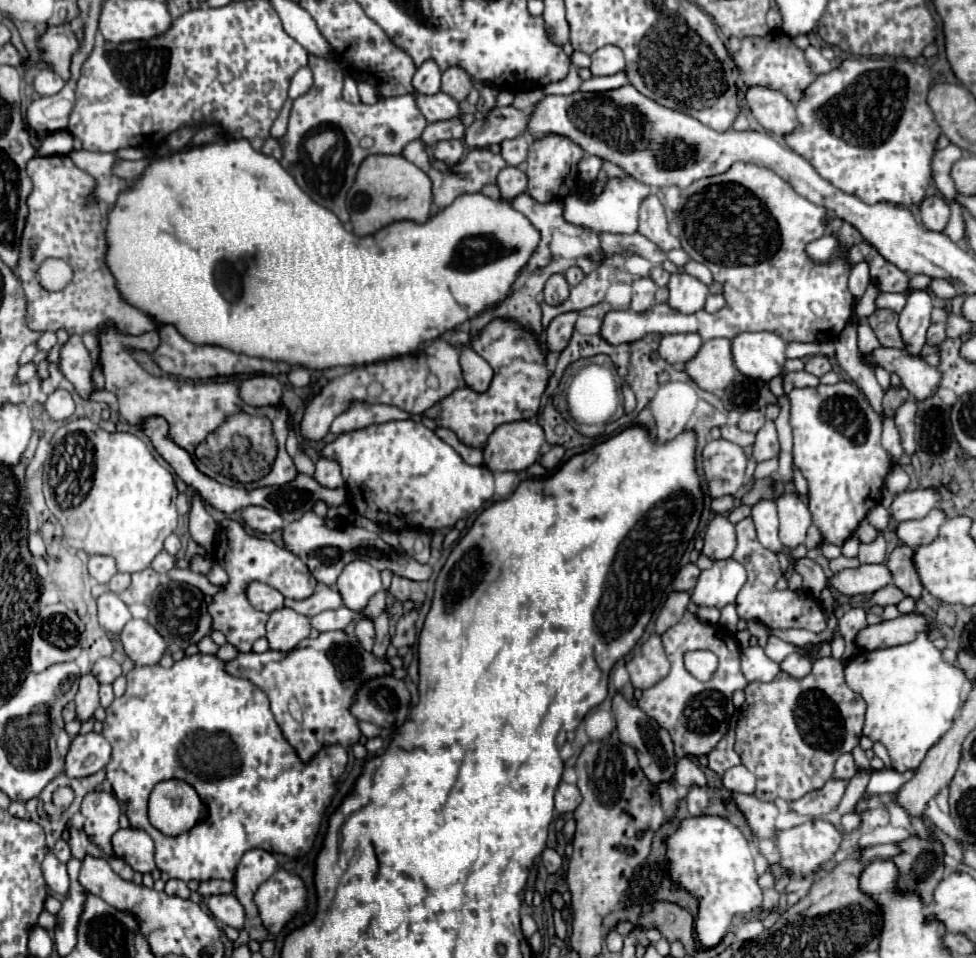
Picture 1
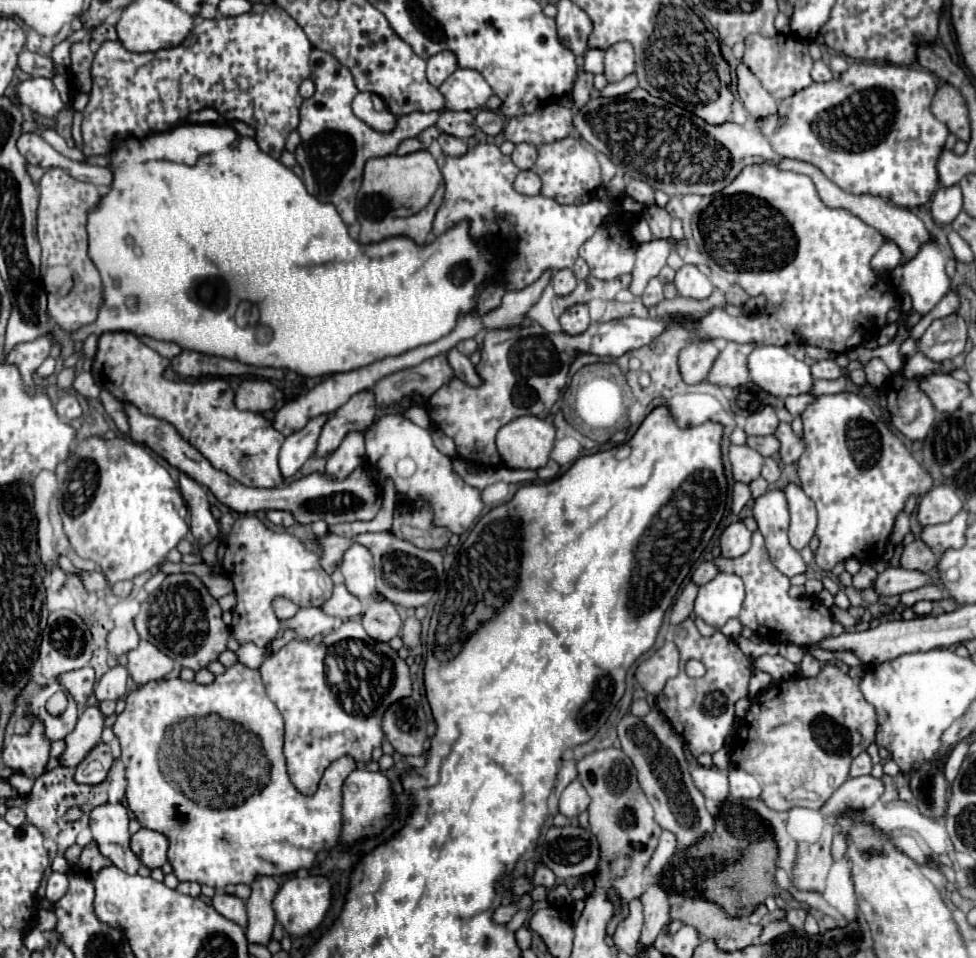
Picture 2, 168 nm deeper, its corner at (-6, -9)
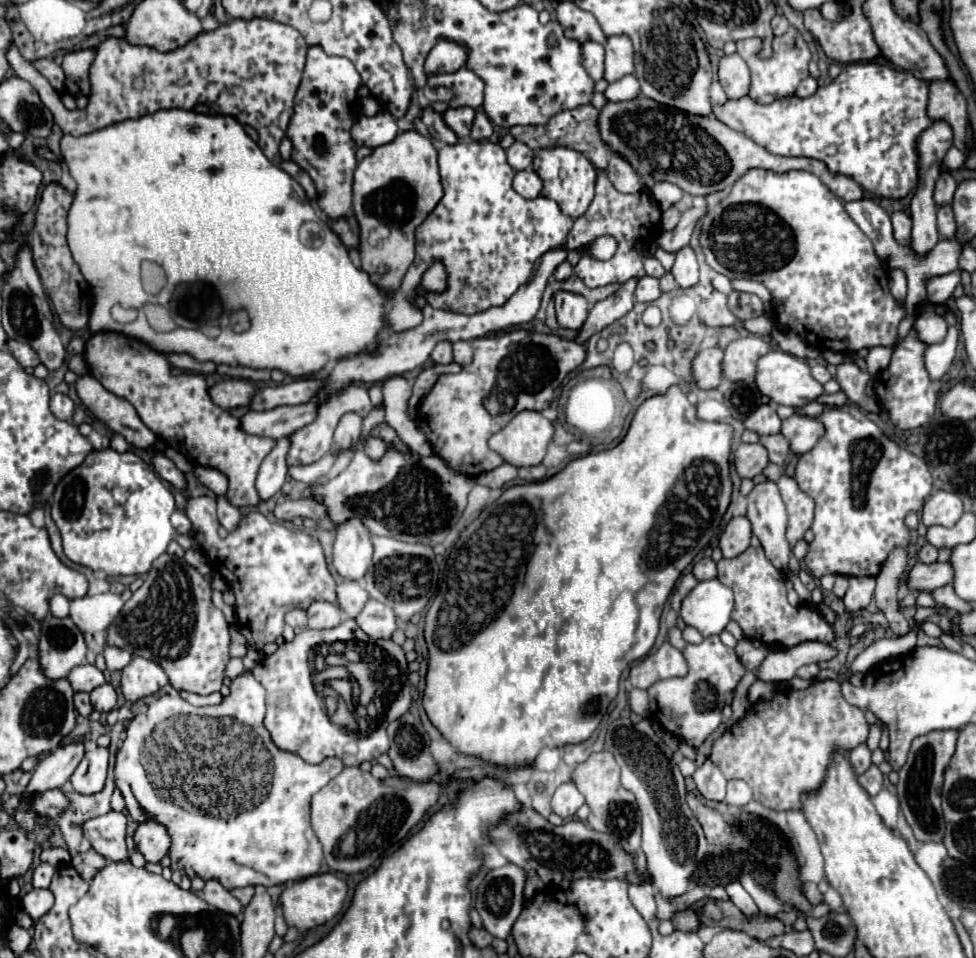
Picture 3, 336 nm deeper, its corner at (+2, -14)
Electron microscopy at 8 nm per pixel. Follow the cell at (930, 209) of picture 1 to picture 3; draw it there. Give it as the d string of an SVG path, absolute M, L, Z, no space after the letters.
M943 172L935 184L935 192L933 192L933 200L937 206L945 206L953 202L953 194L955 194L957 182L953 180L953 176L949 172Z

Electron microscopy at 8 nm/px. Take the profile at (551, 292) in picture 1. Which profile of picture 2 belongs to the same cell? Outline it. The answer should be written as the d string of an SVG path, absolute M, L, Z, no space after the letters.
M559 269L555 275L553 275L553 281L551 281L553 289L557 295L567 295L575 289L577 285L577 277L573 275L571 269Z

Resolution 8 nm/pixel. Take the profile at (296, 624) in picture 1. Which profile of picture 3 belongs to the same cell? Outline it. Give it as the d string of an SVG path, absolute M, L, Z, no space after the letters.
M313 602L307 608L307 628L325 630L335 628L341 622L341 608L329 602Z

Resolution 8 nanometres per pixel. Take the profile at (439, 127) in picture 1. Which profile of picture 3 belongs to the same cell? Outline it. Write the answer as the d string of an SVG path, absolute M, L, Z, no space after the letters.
M449 108L449 110L443 114L445 124L457 134L459 140L469 138L473 118L475 118L475 110L473 110L473 108Z

